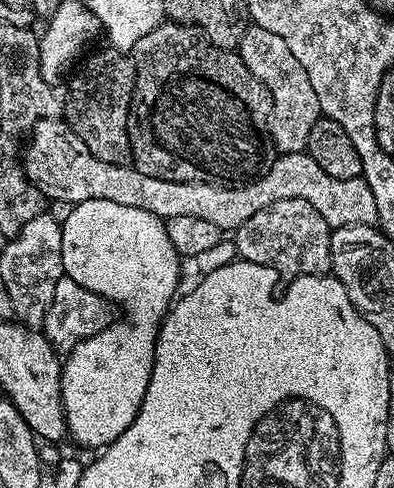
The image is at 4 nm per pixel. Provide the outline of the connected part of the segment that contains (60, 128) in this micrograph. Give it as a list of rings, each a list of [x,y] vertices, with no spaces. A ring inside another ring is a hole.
[[[46,118],[38,120],[35,127],[28,133],[27,143],[23,148],[23,167],[25,176],[39,191],[50,201],[62,200],[65,206],[82,204],[88,200],[106,200],[107,202],[119,202],[119,206],[135,206],[139,210],[147,210],[151,214],[160,216],[162,220],[171,218],[204,218],[206,222],[212,222],[223,230],[235,230],[247,222],[259,210],[271,206],[271,202],[279,202],[283,198],[303,198],[323,214],[323,222],[329,224],[330,229],[349,227],[352,224],[377,224],[377,211],[375,210],[375,198],[371,194],[371,186],[362,180],[360,176],[355,178],[331,178],[315,158],[309,156],[308,151],[287,152],[278,155],[273,165],[255,180],[242,182],[236,186],[230,186],[225,182],[208,184],[207,182],[171,182],[163,178],[151,178],[151,174],[143,174],[138,168],[128,163],[112,164],[103,162],[103,158],[95,158],[91,150],[87,150],[83,138],[71,130],[71,126],[61,118]]]

